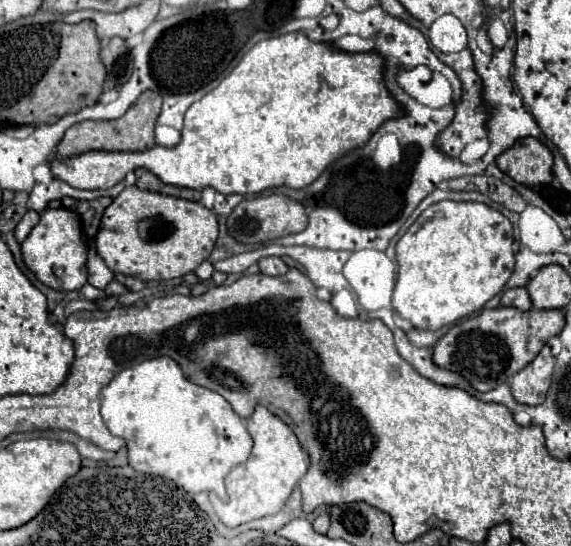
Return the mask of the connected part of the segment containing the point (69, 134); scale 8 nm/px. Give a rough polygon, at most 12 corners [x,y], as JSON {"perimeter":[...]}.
{"perimeter":[[146,91],[120,119],[76,123],[56,159],[146,151],[162,97]]}

